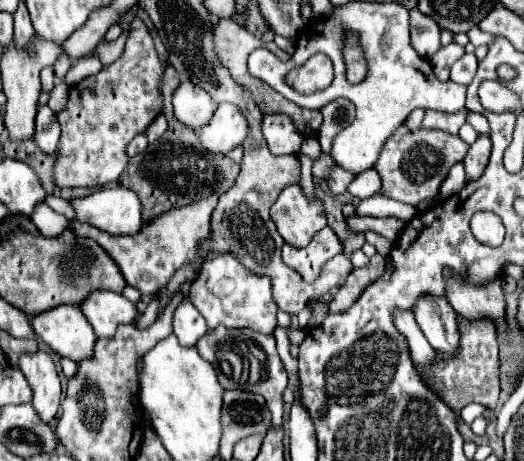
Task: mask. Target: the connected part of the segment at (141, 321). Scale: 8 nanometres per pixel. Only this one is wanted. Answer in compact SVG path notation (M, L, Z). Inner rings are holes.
M153 299L151 303L149 303L149 307L147 307L147 311L137 319L137 329L147 329L155 319L157 319L157 303L159 303L159 299Z

